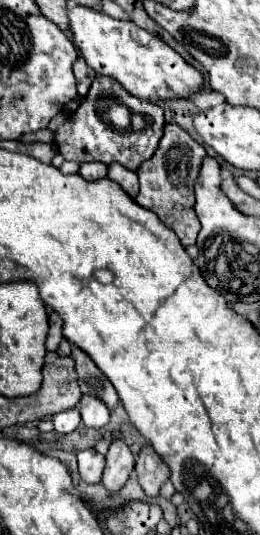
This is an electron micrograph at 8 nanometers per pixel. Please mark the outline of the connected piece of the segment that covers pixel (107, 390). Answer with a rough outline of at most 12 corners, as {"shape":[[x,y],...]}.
{"shape":[[72,347],[80,391],[98,397],[108,409],[120,399],[96,363]]}

